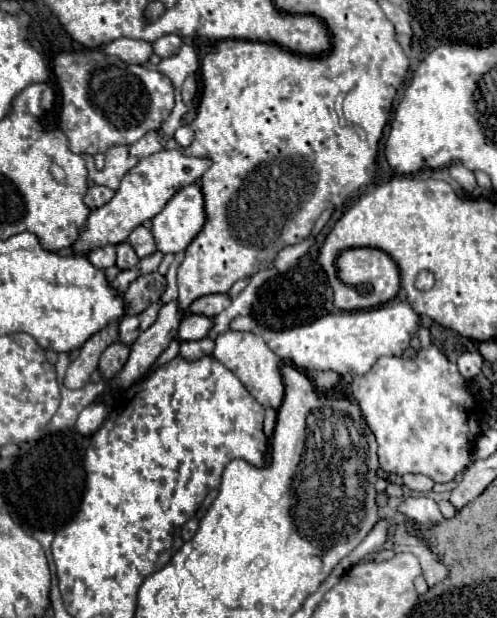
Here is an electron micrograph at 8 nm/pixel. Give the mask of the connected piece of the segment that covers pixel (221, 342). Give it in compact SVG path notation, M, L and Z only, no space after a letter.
M227 330L217 334L215 348L211 356L229 368L247 388L247 392L265 408L279 408L283 402L283 378L281 378L281 358L265 344L265 340L255 332L235 332Z

